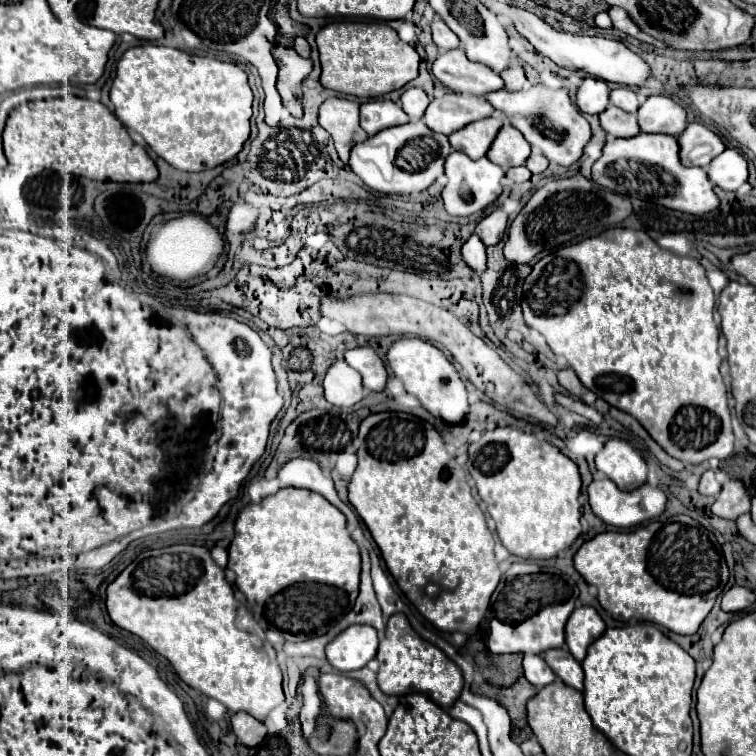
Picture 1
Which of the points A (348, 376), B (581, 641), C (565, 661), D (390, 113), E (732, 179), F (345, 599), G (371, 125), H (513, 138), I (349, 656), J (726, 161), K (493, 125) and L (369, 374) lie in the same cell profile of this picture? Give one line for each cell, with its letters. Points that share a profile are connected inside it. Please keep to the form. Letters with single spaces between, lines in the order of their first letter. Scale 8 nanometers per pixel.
A
B
C
D G
E J
F
H
I
K
L

